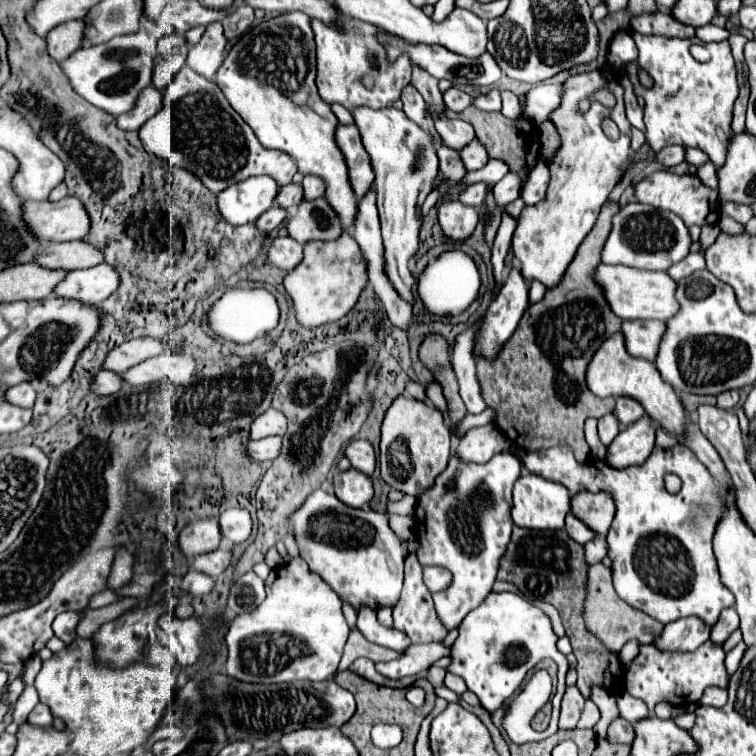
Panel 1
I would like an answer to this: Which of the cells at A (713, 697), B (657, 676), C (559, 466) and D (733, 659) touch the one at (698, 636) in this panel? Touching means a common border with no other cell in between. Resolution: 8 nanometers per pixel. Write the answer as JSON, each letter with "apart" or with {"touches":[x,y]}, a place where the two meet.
{"A":"apart","B":{"touches":[678,652]},"C":{"touches":[689,616]},"D":"apart"}

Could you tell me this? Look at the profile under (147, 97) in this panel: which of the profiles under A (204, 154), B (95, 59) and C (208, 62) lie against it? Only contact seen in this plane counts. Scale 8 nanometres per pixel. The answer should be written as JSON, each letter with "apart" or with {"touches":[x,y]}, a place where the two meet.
{"A":{"touches":[162,102]},"B":{"touches":[134,103]},"C":"apart"}

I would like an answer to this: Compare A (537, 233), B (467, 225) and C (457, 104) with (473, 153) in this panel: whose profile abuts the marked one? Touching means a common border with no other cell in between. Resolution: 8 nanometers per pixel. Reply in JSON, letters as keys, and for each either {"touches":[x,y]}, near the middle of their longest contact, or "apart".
{"A":"apart","B":"apart","C":"apart"}

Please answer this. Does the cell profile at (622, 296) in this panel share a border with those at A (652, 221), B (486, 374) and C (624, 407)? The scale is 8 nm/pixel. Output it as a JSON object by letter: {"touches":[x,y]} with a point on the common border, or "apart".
{"A":{"touches":[632,267]},"B":{"touches":[602,293]},"C":"apart"}

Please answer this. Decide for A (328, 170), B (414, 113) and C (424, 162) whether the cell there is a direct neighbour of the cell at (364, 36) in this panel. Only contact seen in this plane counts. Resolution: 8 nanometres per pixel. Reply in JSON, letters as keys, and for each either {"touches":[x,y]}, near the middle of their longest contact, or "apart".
{"A":{"touches":[315,66]},"B":{"touches":[402,89]},"C":{"touches":[370,107]}}

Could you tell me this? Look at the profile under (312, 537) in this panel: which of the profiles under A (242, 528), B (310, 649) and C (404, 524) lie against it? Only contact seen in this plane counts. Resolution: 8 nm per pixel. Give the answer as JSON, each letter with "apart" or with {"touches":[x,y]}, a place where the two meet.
{"A":"apart","B":{"touches":[320,577]},"C":{"touches":[392,529]}}

